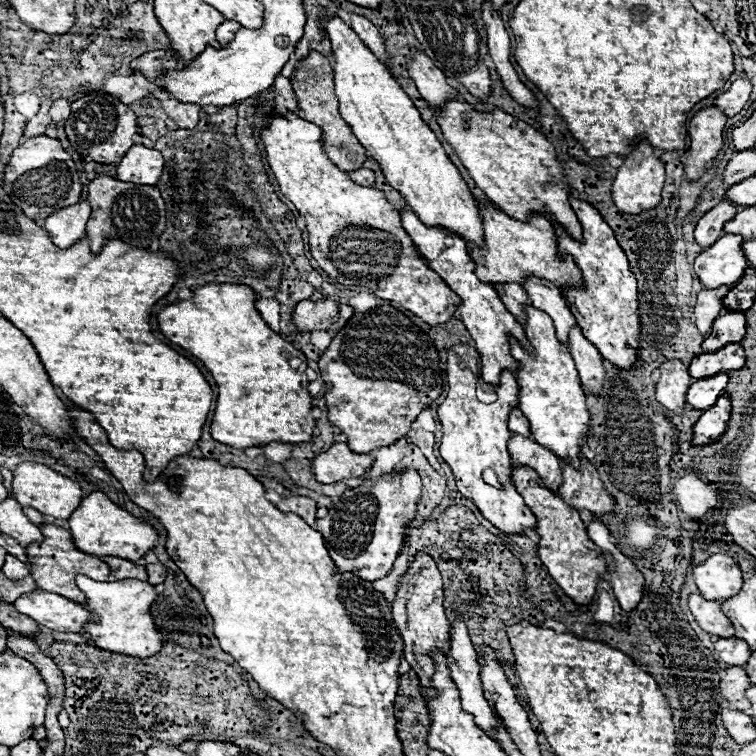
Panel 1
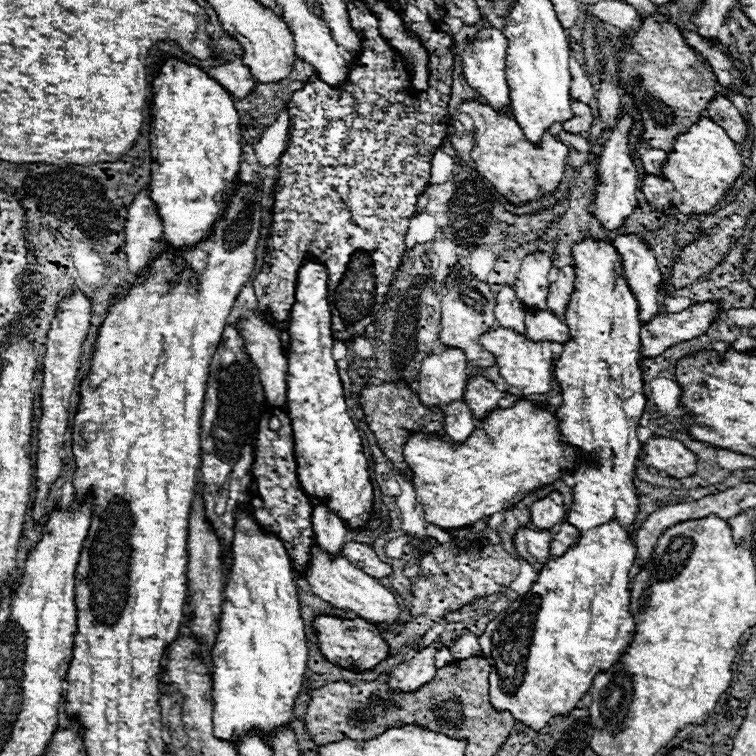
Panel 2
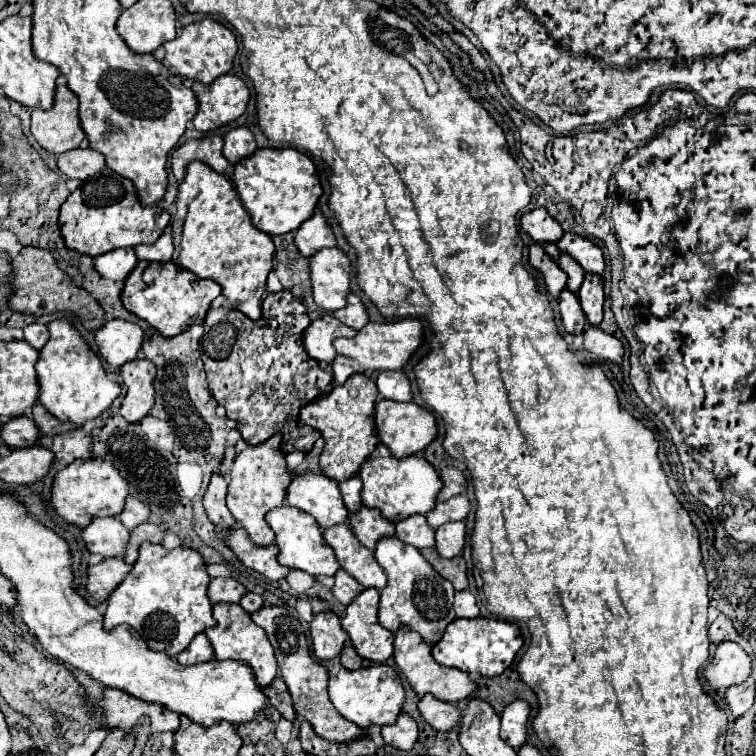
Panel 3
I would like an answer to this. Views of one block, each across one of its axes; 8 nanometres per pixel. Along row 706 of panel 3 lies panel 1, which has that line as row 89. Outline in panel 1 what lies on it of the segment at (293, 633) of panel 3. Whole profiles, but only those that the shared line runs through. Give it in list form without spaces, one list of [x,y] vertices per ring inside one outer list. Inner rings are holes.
[[[310,52],[298,66],[292,78],[292,88],[296,92],[298,104],[300,104],[300,116],[316,126],[322,128],[322,144],[328,158],[344,172],[360,170],[366,162],[366,150],[360,146],[356,136],[352,134],[350,126],[340,118],[338,112],[338,98],[334,94],[334,70],[330,66],[330,60],[322,56],[320,52]]]

